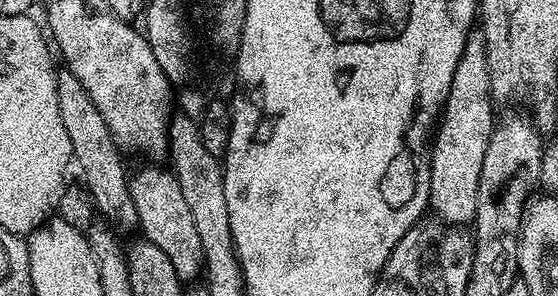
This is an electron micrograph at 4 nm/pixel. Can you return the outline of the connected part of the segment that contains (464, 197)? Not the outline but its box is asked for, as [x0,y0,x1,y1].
[431,32,497,227]

